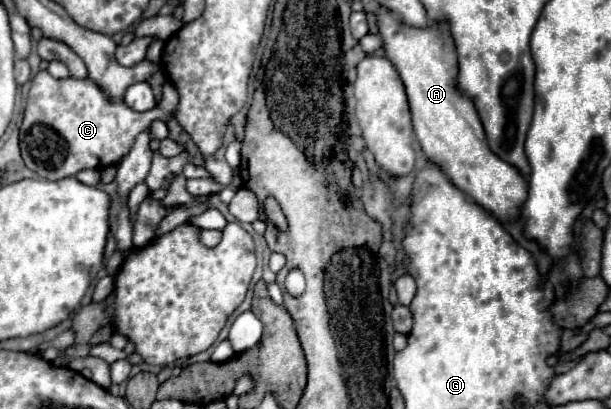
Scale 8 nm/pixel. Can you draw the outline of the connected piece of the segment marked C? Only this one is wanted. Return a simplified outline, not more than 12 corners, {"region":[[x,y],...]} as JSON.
{"region":[[93,79],[31,81],[21,157],[41,179],[119,165],[175,115],[179,93],[139,113]]}

